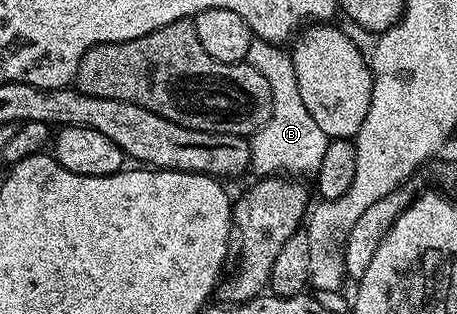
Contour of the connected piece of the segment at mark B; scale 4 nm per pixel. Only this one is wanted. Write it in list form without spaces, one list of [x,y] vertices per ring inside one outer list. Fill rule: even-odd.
[[[255,37],[245,59],[266,78],[272,97],[272,117],[267,121],[267,125],[254,132],[250,138],[250,166],[252,172],[256,172],[259,177],[271,177],[280,173],[314,174],[323,161],[324,150],[330,140],[303,105],[298,82],[295,80],[292,58],[282,51],[284,50],[278,44]]]

